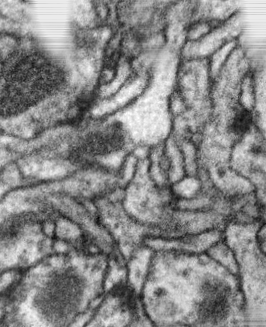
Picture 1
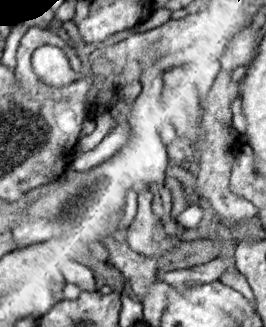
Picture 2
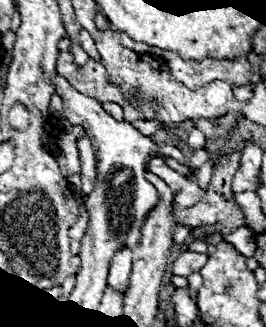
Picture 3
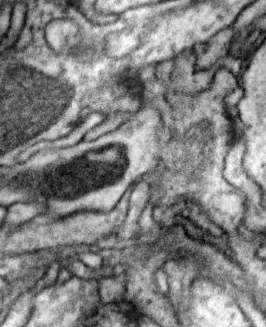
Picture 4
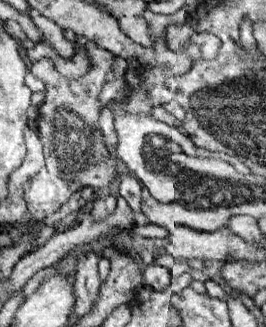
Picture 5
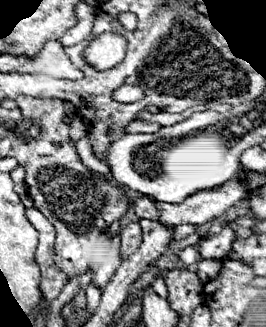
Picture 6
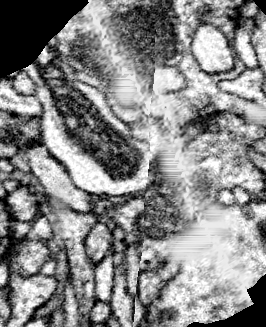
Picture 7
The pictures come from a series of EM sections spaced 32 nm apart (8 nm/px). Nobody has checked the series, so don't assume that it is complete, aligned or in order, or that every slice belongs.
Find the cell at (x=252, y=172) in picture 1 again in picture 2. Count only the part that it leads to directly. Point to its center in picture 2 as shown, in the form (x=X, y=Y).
(x=245, y=183)

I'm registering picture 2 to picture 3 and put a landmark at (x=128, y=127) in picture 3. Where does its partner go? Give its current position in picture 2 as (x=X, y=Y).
(x=162, y=152)

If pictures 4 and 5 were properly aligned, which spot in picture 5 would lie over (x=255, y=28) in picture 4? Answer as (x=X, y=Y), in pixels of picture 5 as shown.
(x=12, y=17)

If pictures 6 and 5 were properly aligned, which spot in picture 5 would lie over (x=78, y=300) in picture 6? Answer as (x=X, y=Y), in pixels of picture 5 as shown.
(x=26, y=236)

